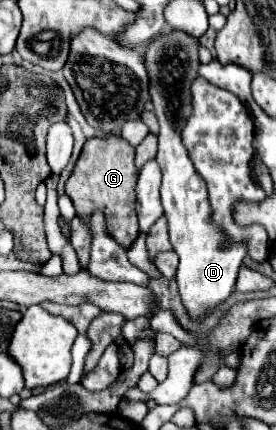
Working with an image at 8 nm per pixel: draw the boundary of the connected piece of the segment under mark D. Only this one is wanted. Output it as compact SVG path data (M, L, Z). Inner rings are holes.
M164 31L150 41L144 55L150 79L150 101L154 103L154 113L160 125L156 161L162 169L162 207L168 221L170 243L180 257L176 283L180 289L182 305L186 307L186 313L192 321L202 321L230 297L238 269L246 255L244 245L230 245L210 221L212 211L208 209L208 191L204 187L204 179L196 173L182 143L182 127L192 115L190 85L198 77L198 49L200 41L196 37L184 31ZM220 245L226 245L228 251L222 251Z

